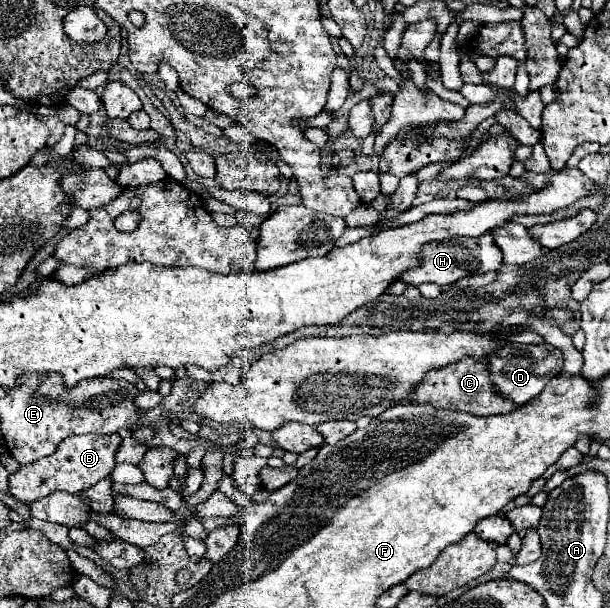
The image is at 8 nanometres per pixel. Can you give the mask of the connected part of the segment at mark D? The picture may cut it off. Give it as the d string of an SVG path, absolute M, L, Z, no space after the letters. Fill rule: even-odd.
M548 343L506 345L498 349L496 353L492 353L490 357L490 369L492 369L492 379L496 389L518 405L524 405L526 401L534 399L544 389L544 385L562 371L562 365L564 365L562 351L554 349Z

